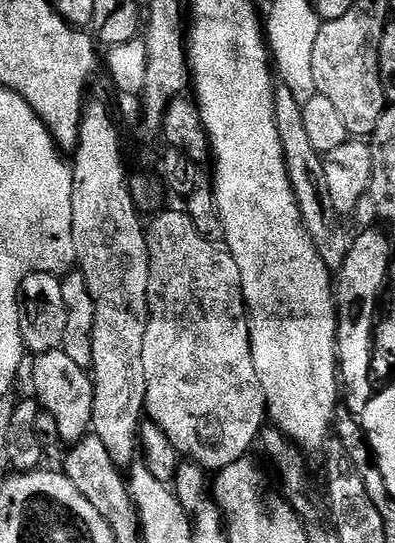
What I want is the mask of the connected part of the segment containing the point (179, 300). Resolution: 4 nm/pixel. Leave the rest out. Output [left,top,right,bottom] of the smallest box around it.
[143,209,267,472]

